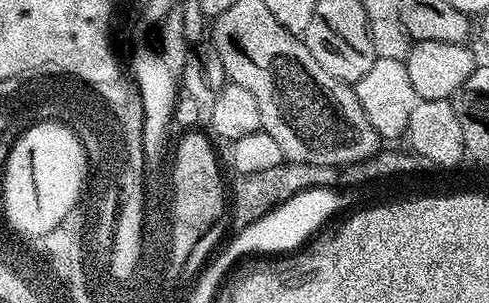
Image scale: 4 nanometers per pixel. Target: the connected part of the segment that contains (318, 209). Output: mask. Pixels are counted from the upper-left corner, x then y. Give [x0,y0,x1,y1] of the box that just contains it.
[205,187,350,277]

